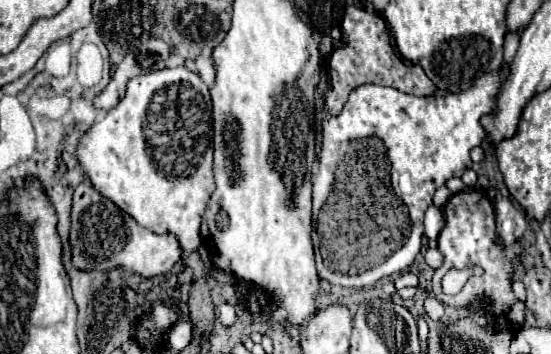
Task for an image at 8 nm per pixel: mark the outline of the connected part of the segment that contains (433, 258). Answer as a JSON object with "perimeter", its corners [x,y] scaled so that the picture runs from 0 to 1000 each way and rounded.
{"perimeter":[[[777,701],[777,706],[773,706],[773,718],[770,718],[770,734],[773,734],[773,746],[777,746],[777,751],[784,751],[784,757],[799,757],[799,751],[802,751],[806,723],[799,718],[799,706],[795,706],[795,701]]]}

